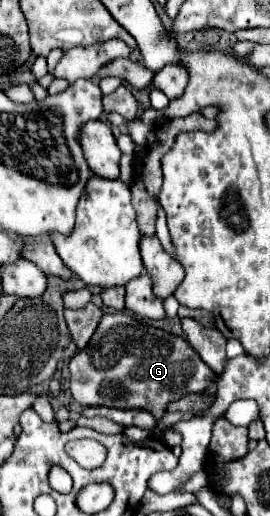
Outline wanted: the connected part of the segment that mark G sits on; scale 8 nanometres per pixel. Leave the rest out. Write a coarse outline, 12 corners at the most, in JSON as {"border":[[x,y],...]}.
{"border":[[104,315],[70,361],[80,405],[150,409],[214,383],[178,335]]}

